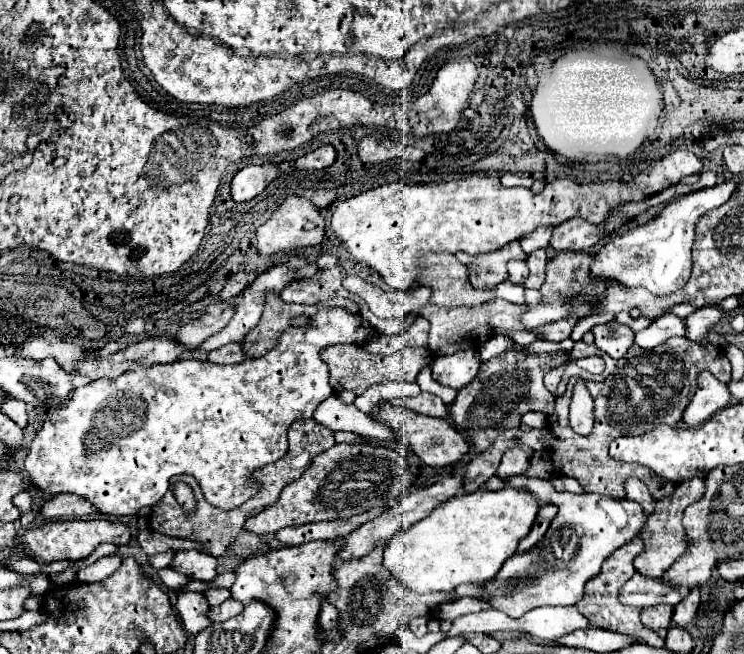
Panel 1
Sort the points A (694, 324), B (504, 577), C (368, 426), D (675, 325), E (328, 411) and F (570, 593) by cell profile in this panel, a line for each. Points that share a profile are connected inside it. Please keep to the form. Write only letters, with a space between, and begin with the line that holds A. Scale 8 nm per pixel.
A
B F
C E
D

